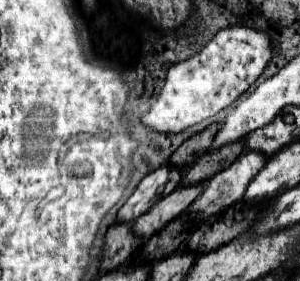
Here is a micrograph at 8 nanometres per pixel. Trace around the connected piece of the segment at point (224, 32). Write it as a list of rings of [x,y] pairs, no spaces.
[[[235,25],[221,29],[201,53],[177,63],[169,69],[167,81],[155,105],[141,117],[141,121],[161,133],[179,133],[191,125],[213,117],[217,111],[229,107],[243,95],[271,61],[271,37],[263,31]]]

